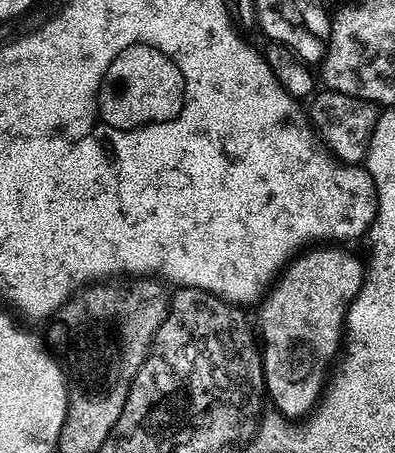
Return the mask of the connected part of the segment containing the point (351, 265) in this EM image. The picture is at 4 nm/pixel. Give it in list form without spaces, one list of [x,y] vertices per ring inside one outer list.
[[[315,246],[310,250],[304,251],[295,257],[286,268],[283,269],[281,275],[270,285],[269,291],[266,293],[265,299],[258,305],[259,308],[259,324],[257,320],[257,328],[261,333],[261,355],[263,358],[263,383],[265,385],[266,395],[271,395],[271,400],[276,411],[282,413],[288,418],[301,418],[305,416],[318,403],[321,391],[325,386],[325,375],[328,373],[329,364],[327,362],[336,357],[338,348],[341,344],[341,331],[344,329],[347,319],[347,307],[353,302],[353,298],[361,290],[363,285],[363,270],[365,267],[362,259],[358,260],[351,252],[346,252],[343,246]]]

